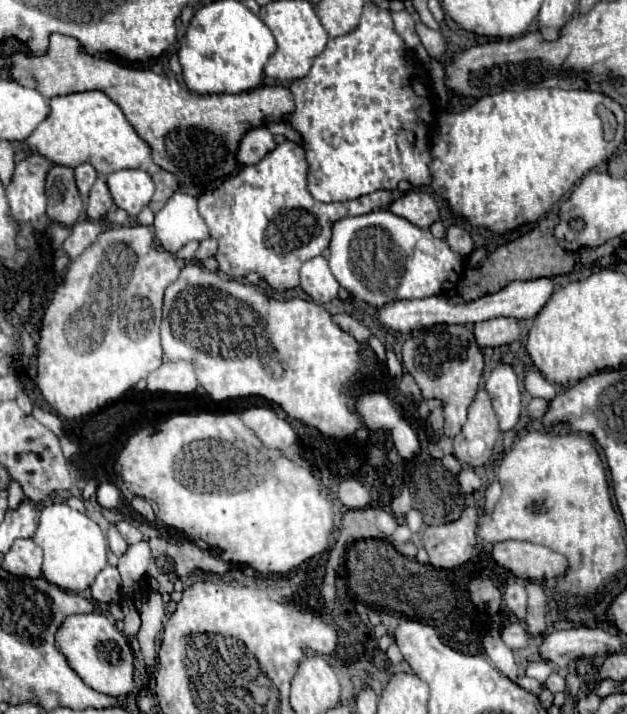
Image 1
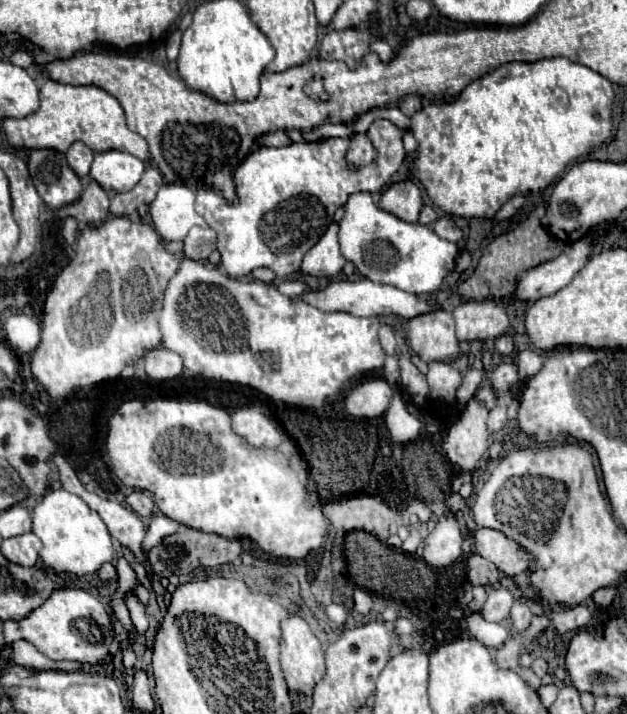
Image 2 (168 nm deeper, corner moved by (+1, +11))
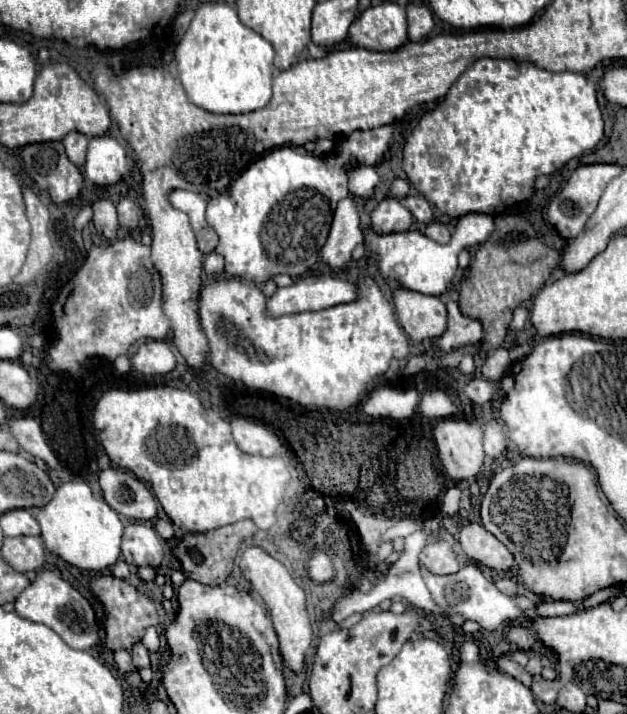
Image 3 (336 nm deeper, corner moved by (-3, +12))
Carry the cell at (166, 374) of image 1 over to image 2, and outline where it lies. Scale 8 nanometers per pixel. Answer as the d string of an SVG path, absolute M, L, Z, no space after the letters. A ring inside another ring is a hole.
M153 349L145 355L145 371L155 381L175 379L183 371L183 361L177 353L169 349Z

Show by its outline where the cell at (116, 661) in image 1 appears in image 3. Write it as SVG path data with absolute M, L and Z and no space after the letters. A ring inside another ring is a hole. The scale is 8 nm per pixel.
M51 570L37 572L29 588L25 588L23 594L15 600L15 612L31 622L41 622L49 626L71 648L77 648L77 650L93 648L103 634L103 628L97 624L91 604L75 588L71 588L69 582L65 582L61 576L55 576Z

